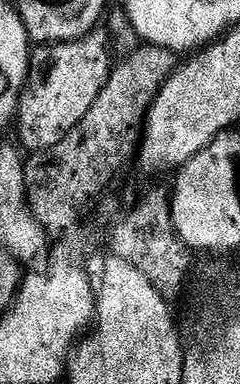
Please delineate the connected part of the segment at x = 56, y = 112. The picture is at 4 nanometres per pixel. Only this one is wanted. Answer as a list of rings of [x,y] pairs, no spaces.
[[[99,30],[84,34],[80,43],[63,43],[53,48],[43,71],[36,70],[28,78],[27,88],[19,101],[17,127],[33,142],[50,145],[64,139],[82,121],[85,113],[93,109],[93,101],[97,101],[101,89],[105,89],[113,62],[107,48],[107,35]]]

